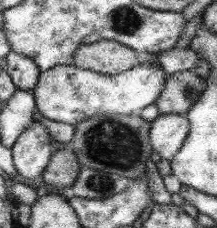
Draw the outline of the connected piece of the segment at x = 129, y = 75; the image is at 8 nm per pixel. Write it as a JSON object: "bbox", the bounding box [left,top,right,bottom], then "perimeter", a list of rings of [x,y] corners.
{"bbox":[32,64,164,126],"perimeter":[[[138,64],[118,74],[101,74],[86,68],[70,65],[54,66],[39,72],[38,81],[32,89],[36,111],[42,117],[58,123],[76,126],[78,123],[92,117],[92,115],[130,115],[140,112],[143,107],[155,103],[160,91],[164,87],[164,73],[159,65]]]}

